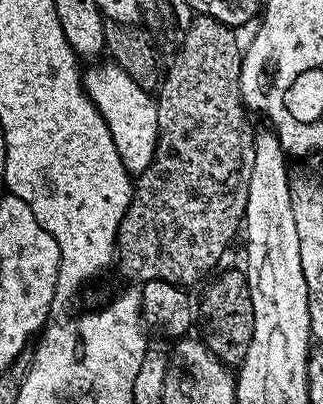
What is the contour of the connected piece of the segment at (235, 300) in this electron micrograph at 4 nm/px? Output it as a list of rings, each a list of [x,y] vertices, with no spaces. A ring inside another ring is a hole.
[[[244,271],[220,272],[212,277],[214,280],[206,286],[201,300],[199,296],[195,320],[199,325],[199,332],[201,328],[199,339],[207,346],[207,350],[211,350],[211,354],[215,354],[215,358],[222,364],[239,366],[247,358],[247,346],[251,346],[255,330],[255,310],[251,306],[251,290],[245,280]]]

